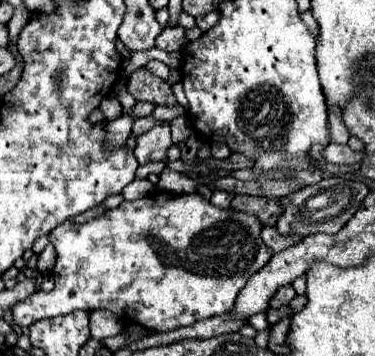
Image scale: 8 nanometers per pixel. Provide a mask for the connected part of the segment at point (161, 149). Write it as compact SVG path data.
M155 125L151 131L137 137L135 157L139 165L149 161L167 161L167 149L173 145L169 125Z

